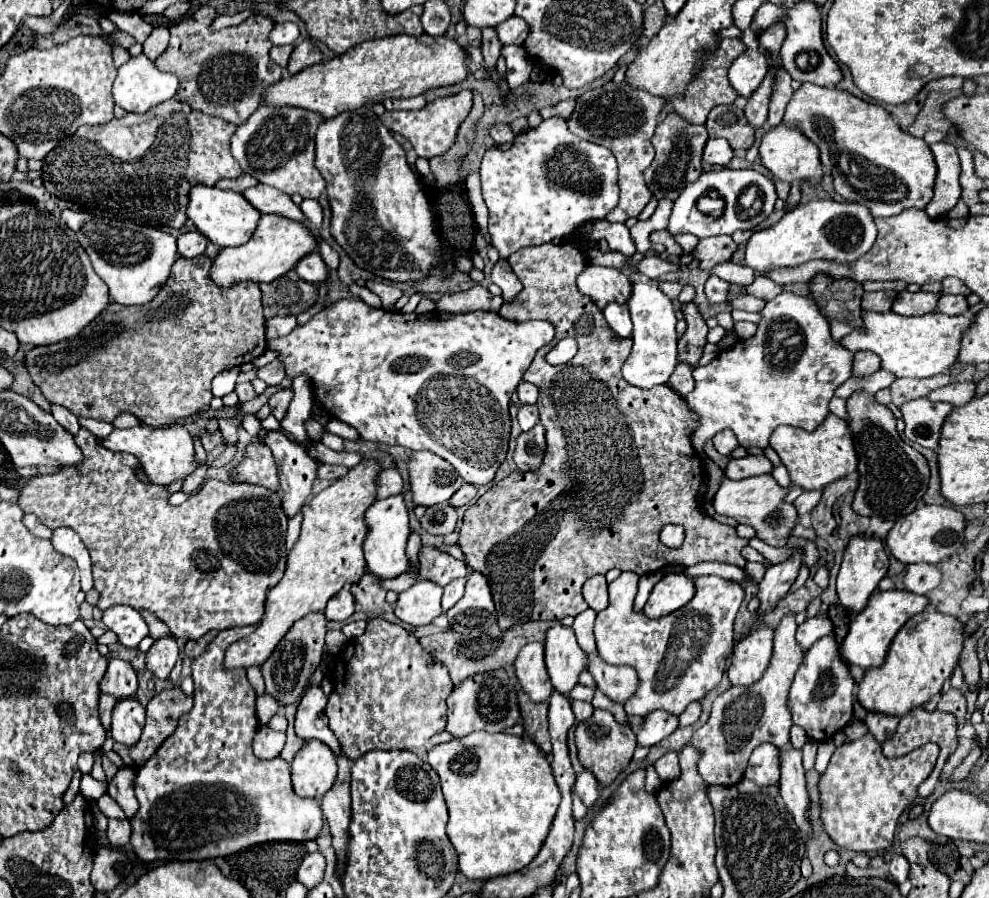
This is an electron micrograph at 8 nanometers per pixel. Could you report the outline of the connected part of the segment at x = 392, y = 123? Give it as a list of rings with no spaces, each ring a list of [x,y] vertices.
[[[462,91],[458,95],[444,97],[444,99],[434,101],[434,103],[428,103],[420,111],[386,111],[382,115],[382,123],[390,131],[404,135],[414,145],[414,151],[418,153],[418,157],[430,159],[434,155],[442,155],[446,149],[452,147],[456,133],[458,133],[458,127],[468,117],[470,109],[472,109],[472,93]]]

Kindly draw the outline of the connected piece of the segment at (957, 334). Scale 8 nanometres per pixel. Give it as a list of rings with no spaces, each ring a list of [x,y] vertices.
[[[892,311],[862,313],[864,327],[854,329],[846,335],[840,345],[852,353],[856,351],[872,351],[880,357],[880,365],[894,373],[896,377],[932,377],[946,371],[958,357],[962,333],[970,327],[970,319],[964,315],[944,315],[944,313],[926,313],[920,317],[902,317]]]

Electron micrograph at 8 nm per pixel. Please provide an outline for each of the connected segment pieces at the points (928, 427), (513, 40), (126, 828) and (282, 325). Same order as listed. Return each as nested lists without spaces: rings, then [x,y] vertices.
[[[924,397],[916,401],[908,401],[900,407],[906,429],[904,435],[928,449],[938,449],[940,443],[940,431],[946,421],[946,417],[952,411],[952,405],[948,403],[932,403]]]
[[[512,15],[508,21],[500,23],[496,27],[496,31],[498,31],[498,37],[504,45],[524,45],[524,41],[530,33],[530,27],[526,25],[526,21],[522,17]]]
[[[110,819],[110,821],[108,821],[106,835],[108,835],[110,845],[116,845],[116,847],[124,847],[124,845],[128,845],[131,833],[131,825],[124,824],[124,819]]]
[[[284,315],[284,317],[272,317],[266,321],[266,337],[276,339],[288,335],[296,327],[296,317],[294,315]]]

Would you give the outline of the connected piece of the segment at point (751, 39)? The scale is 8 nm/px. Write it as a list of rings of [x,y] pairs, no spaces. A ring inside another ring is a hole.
[[[754,31],[742,33],[742,39],[744,39],[748,51],[734,59],[730,73],[728,73],[728,79],[730,79],[730,85],[734,87],[734,91],[740,97],[748,99],[756,91],[756,87],[760,87],[760,83],[764,81],[764,77],[768,73],[768,63],[766,63],[764,53],[756,45]]]

